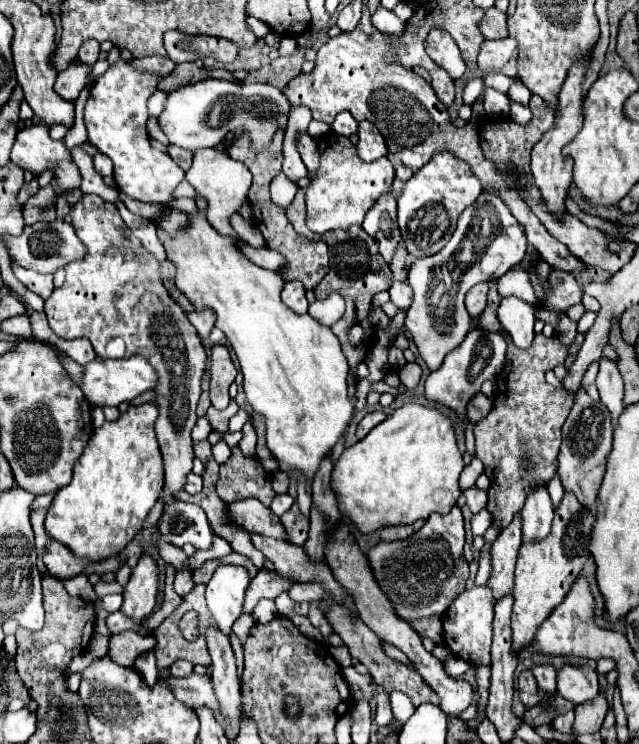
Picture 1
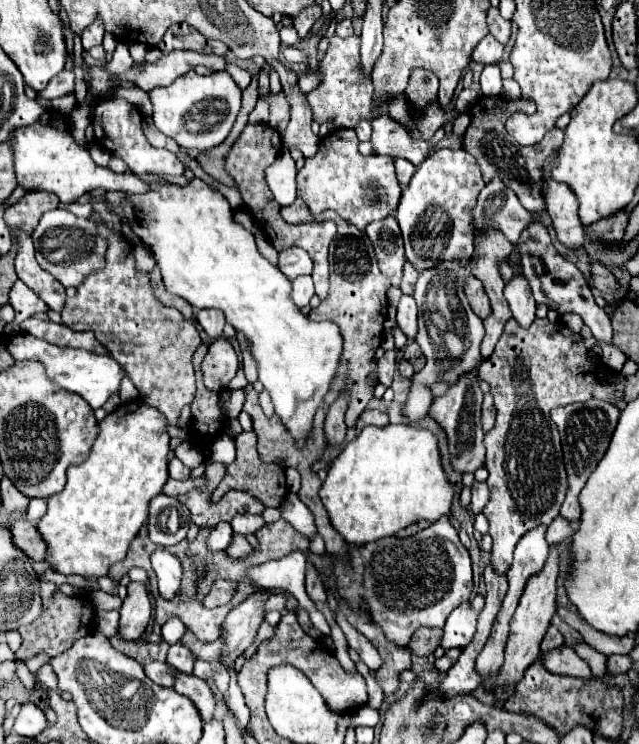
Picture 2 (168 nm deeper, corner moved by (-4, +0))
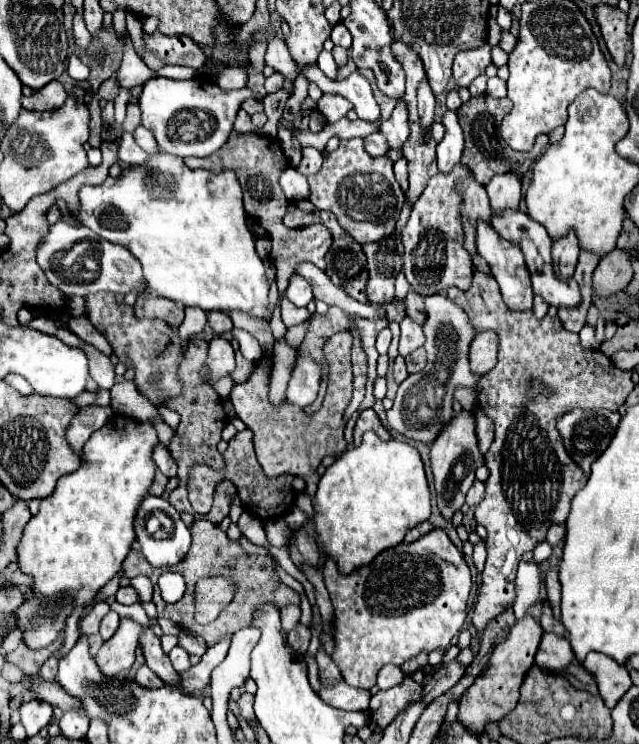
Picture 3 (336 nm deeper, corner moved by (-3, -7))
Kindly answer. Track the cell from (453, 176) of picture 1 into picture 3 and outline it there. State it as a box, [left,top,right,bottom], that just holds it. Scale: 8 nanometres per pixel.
[401,163,473,295]

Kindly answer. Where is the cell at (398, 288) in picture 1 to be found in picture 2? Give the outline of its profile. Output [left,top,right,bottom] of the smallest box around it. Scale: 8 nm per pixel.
[396,296,418,340]

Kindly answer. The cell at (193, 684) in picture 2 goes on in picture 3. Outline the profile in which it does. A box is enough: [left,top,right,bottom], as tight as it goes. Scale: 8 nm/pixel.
[141,627,183,691]

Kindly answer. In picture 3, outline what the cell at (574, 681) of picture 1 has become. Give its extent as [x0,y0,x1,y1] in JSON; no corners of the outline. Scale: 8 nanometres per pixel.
[535,633,575,671]

